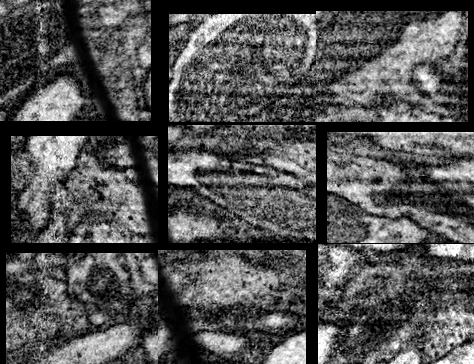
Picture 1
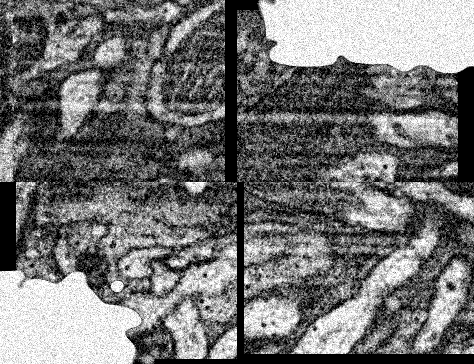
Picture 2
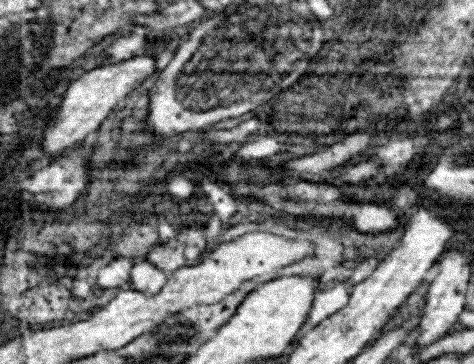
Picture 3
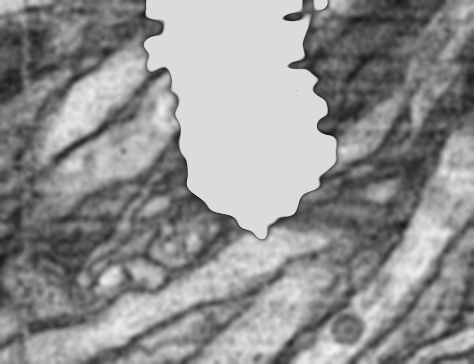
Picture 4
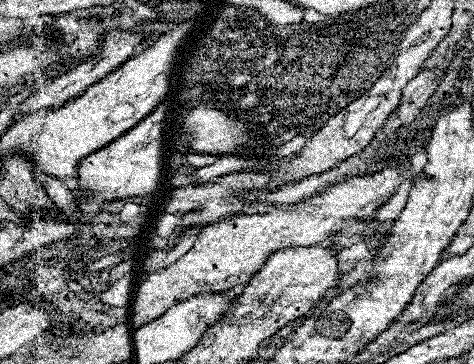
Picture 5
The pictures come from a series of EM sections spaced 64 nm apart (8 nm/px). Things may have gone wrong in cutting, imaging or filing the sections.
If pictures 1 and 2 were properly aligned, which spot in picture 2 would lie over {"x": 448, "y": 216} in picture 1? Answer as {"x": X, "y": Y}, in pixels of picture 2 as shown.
{"x": 451, "y": 193}

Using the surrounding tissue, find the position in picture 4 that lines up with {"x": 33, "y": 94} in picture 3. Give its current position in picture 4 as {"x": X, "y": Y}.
{"x": 33, "y": 94}

